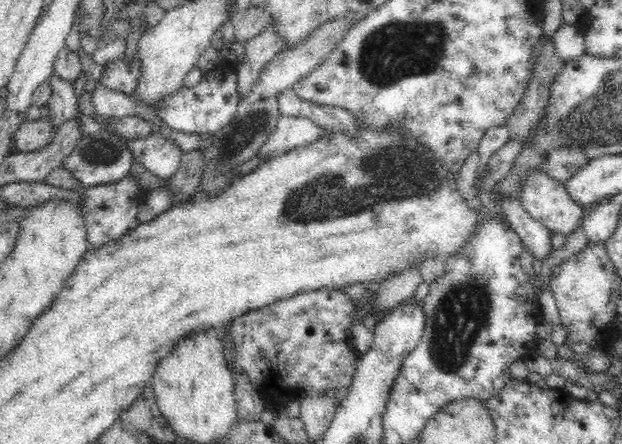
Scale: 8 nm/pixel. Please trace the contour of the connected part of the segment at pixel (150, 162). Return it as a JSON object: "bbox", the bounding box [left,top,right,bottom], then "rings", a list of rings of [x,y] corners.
{"bbox":[118,133,183,181],"rings":[[[158,133],[137,140],[118,137],[121,142],[125,142],[133,159],[141,163],[151,175],[166,181],[179,169],[183,151]]]}

